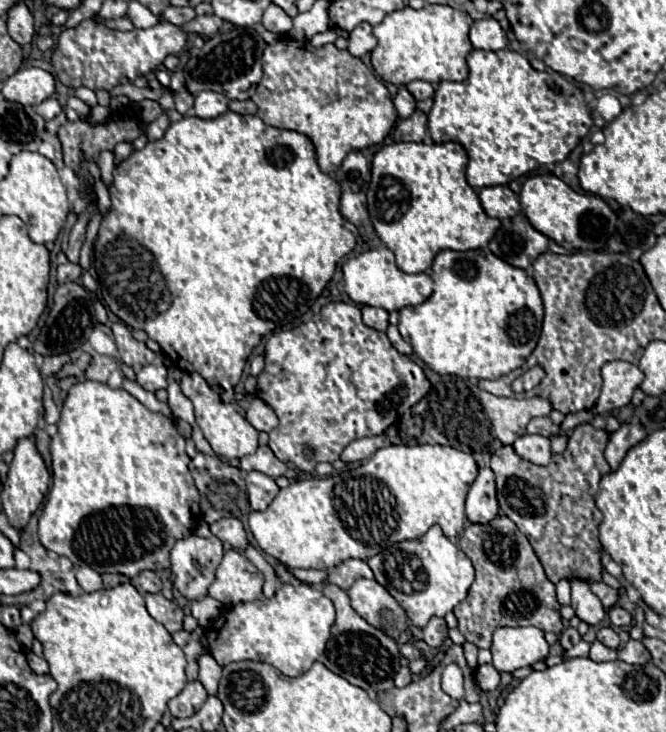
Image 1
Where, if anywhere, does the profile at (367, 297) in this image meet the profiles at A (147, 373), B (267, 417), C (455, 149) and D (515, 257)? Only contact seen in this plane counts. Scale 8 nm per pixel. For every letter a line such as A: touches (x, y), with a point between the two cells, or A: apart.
A: apart
B: apart
C: touches (398, 265)
D: apart

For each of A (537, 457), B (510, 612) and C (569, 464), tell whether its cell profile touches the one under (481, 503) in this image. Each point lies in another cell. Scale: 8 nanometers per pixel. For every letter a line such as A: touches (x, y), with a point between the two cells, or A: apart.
A: apart
B: touches (485, 522)
C: touches (495, 488)

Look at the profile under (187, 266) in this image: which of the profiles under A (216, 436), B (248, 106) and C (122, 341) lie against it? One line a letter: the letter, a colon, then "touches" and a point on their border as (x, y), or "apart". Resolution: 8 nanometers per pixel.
A: touches (200, 376)
B: touches (241, 114)
C: touches (124, 322)

